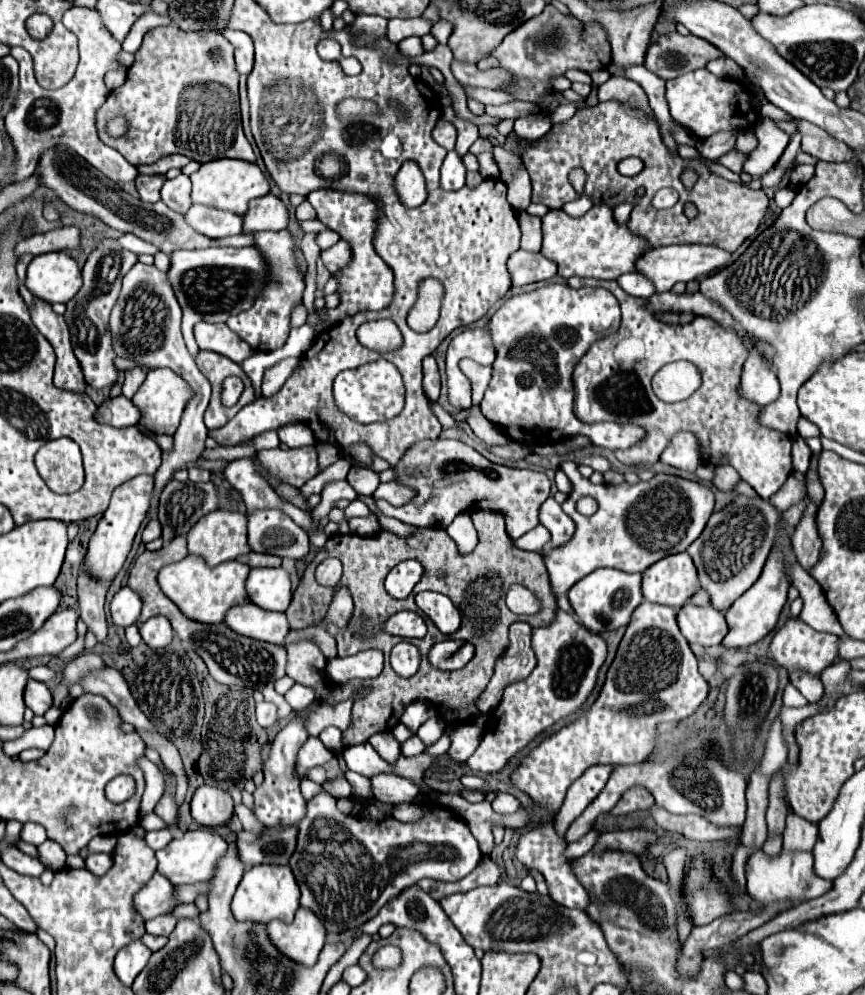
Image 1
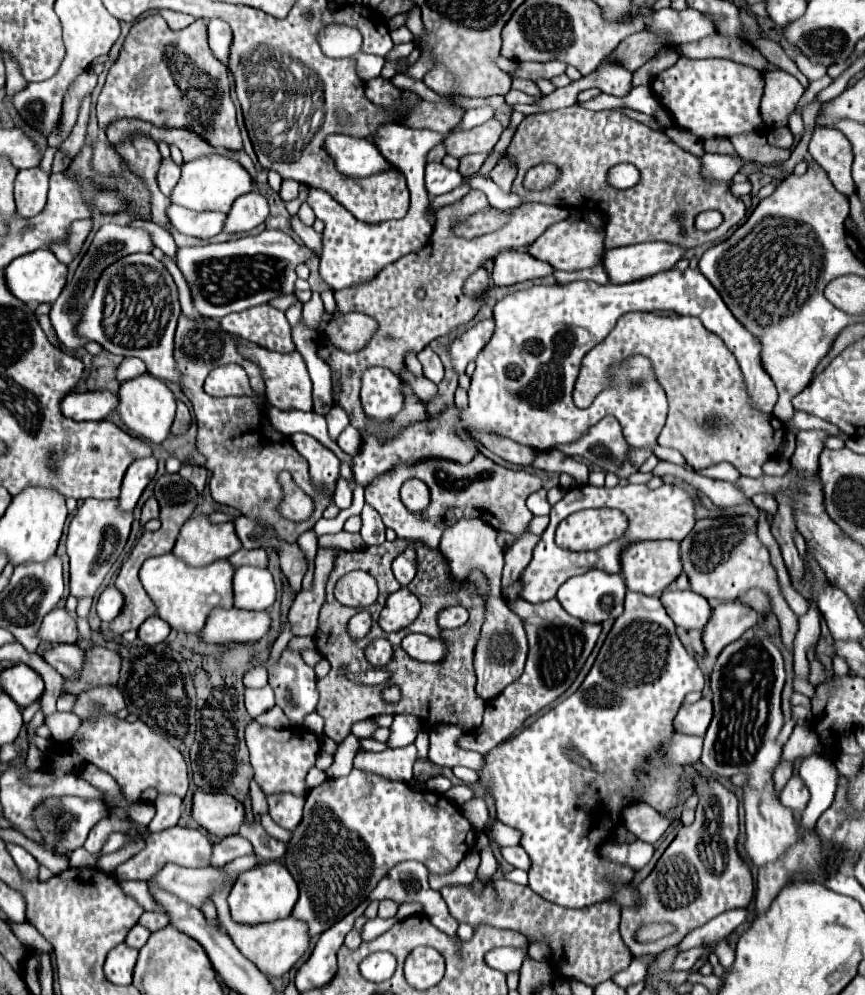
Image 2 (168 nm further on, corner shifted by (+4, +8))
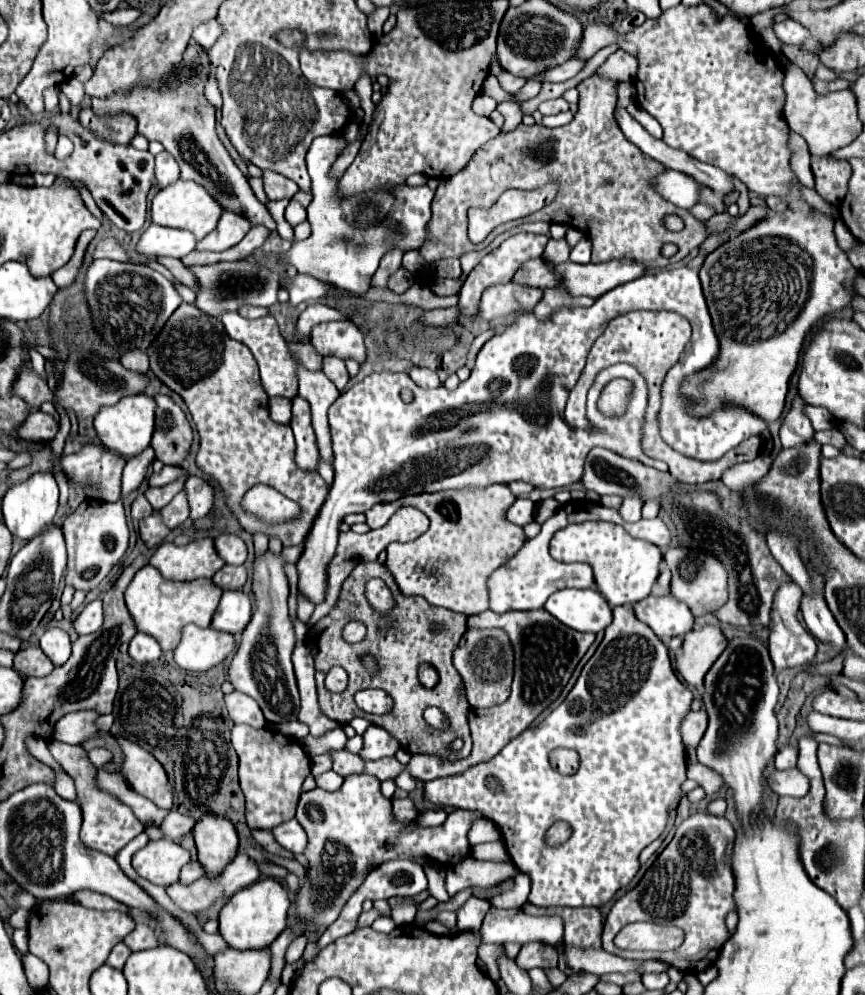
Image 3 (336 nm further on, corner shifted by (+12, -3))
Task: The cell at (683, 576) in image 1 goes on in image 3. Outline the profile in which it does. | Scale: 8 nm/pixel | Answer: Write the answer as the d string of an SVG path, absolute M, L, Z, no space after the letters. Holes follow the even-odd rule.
M586 521L558 530L550 542L550 554L558 562L582 561L590 564L594 568L596 586L610 606L636 604L648 598L660 576L662 562L662 550L658 546L632 538L622 526L606 521Z

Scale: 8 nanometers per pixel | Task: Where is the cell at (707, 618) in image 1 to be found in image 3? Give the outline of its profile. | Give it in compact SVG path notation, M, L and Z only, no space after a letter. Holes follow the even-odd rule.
M648 596L646 600L640 600L634 604L634 614L650 624L650 628L660 638L672 638L672 636L684 636L694 626L694 614L686 604L680 604L680 600L674 600L674 596Z

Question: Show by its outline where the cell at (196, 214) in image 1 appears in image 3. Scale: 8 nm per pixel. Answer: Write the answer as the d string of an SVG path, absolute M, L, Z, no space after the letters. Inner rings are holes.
M152 224L138 242L138 252L156 258L156 256L174 256L182 258L196 248L198 240L192 232L180 228L166 228L160 224Z

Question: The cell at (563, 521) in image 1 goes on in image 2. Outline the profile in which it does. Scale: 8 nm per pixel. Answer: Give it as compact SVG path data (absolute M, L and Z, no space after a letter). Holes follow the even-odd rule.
M538 489L534 491L528 501L526 501L528 509L534 513L534 515L548 515L550 513L550 503L546 501L546 489Z

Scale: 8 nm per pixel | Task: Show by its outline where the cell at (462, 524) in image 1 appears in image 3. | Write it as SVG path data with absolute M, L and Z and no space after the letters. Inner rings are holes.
M468 628L454 650L454 668L464 680L466 698L472 708L490 708L502 704L510 696L514 672L514 652L508 634L500 628Z

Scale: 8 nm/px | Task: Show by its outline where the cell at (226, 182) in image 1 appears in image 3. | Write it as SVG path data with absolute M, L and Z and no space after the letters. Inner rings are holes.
M178 180L166 186L164 190L160 190L152 200L152 222L160 226L170 226L170 228L186 228L194 232L198 240L202 240L206 234L210 234L216 228L222 212L224 212L222 204L218 204L218 200L194 180Z

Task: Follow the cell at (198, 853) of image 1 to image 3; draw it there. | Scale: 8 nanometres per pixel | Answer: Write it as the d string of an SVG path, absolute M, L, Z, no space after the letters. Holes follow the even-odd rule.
M150 840L132 858L134 870L158 886L170 886L178 882L182 866L190 862L190 852L174 840Z

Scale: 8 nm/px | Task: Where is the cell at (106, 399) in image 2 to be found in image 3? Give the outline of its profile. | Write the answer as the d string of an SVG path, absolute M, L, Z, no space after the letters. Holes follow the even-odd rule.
M32 412L26 418L26 424L18 428L18 434L28 440L28 442L42 442L42 440L52 440L60 430L60 422L54 420L50 414L44 412Z

